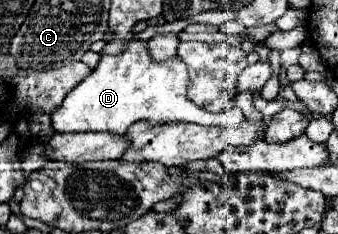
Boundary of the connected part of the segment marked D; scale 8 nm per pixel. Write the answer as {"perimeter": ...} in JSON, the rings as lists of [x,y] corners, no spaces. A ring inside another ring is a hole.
{"perimeter":[[[132,40],[128,48],[118,56],[102,56],[82,84],[72,90],[60,108],[52,112],[54,132],[112,132],[124,134],[136,120],[148,120],[148,124],[164,124],[170,120],[194,122],[202,126],[238,127],[244,119],[240,108],[210,113],[186,98],[188,66],[176,56],[166,62],[154,62],[148,54],[148,44]]]}

